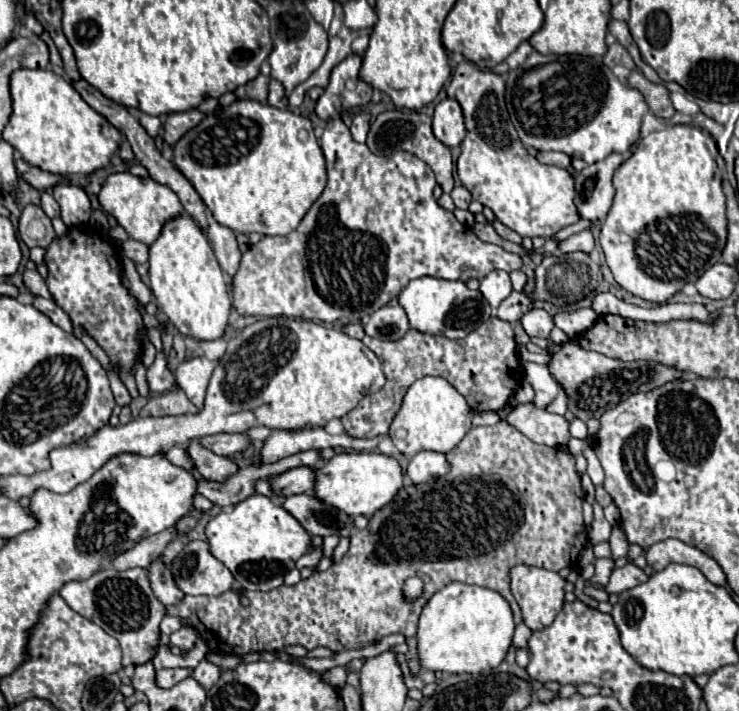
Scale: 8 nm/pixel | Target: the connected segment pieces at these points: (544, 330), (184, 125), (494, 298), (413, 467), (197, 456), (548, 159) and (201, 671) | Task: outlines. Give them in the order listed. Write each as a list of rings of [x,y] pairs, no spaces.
[[[532,308],[524,318],[522,318],[522,326],[528,332],[528,336],[540,336],[540,338],[548,338],[550,330],[554,328],[554,320],[552,316],[544,310],[544,308]]]
[[[188,110],[188,112],[178,112],[178,114],[170,114],[168,120],[164,122],[164,140],[174,146],[190,128],[194,128],[200,120],[204,118],[204,114],[200,110]]]
[[[494,270],[490,272],[482,282],[480,282],[480,292],[482,296],[488,300],[488,304],[492,308],[498,308],[498,304],[510,296],[512,292],[512,284],[506,272],[502,270]]]
[[[418,452],[406,468],[406,476],[414,482],[414,484],[422,484],[422,482],[432,482],[440,476],[444,476],[448,472],[448,462],[444,458],[444,454],[438,452]]]
[[[190,440],[188,442],[188,454],[190,458],[194,460],[196,464],[196,470],[206,478],[206,480],[212,480],[212,482],[224,482],[228,480],[230,476],[234,476],[238,472],[238,466],[234,462],[230,462],[228,458],[224,456],[216,456],[214,452],[206,450],[200,440]]]
[[[538,152],[536,158],[542,164],[552,164],[552,166],[558,166],[558,168],[570,168],[570,162],[572,162],[572,158],[564,152]]]
[[[202,660],[196,668],[194,668],[194,680],[204,688],[204,690],[208,690],[208,688],[212,688],[212,684],[216,684],[216,680],[220,678],[220,670],[218,670],[218,666],[214,666],[214,664],[210,664],[208,660]]]

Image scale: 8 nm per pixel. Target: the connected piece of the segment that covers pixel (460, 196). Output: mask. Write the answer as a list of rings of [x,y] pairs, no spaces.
[[[456,186],[454,190],[452,190],[452,200],[454,200],[454,204],[456,204],[456,208],[462,208],[462,210],[466,210],[468,208],[468,204],[470,204],[470,200],[472,200],[472,196],[470,196],[470,192],[464,188],[464,186]]]

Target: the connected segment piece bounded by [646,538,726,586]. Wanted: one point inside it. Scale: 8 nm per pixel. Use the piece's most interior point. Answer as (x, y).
(659, 555)

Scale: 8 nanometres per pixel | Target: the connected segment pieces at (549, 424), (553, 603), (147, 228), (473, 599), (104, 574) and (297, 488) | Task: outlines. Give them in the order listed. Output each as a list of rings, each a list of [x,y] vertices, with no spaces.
[[[520,404],[512,408],[512,412],[504,420],[536,444],[566,448],[570,440],[570,424],[564,420],[564,416],[550,414],[546,410],[536,408],[534,404]]]
[[[514,566],[512,572],[512,594],[522,610],[522,618],[524,624],[530,630],[542,630],[548,624],[552,624],[552,620],[556,618],[556,614],[562,610],[564,604],[564,584],[566,580],[560,578],[558,572],[550,572],[544,568],[536,568],[536,566]]]
[[[130,172],[110,174],[100,188],[98,202],[108,214],[112,214],[118,220],[118,224],[128,232],[132,240],[138,240],[144,244],[152,244],[158,238],[164,222],[184,212],[178,196],[168,186],[158,184],[150,176],[140,178]]]
[[[452,582],[438,590],[420,614],[418,624],[418,662],[432,672],[464,674],[486,672],[504,660],[512,646],[514,618],[508,602],[482,586]]]
[[[102,568],[88,580],[64,584],[60,588],[60,596],[74,612],[98,624],[106,634],[120,642],[124,666],[144,664],[156,654],[160,638],[158,626],[164,618],[164,604],[154,596],[144,568],[130,568],[122,572],[114,568]]]
[[[292,468],[282,472],[280,476],[270,478],[270,488],[276,496],[292,496],[292,494],[310,494],[314,486],[314,470],[312,468]]]

